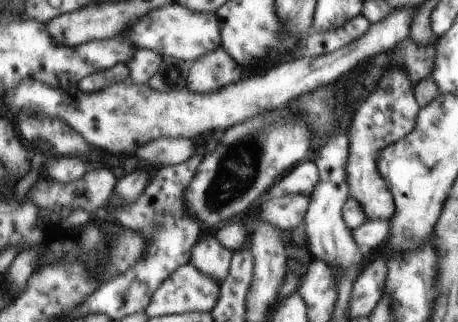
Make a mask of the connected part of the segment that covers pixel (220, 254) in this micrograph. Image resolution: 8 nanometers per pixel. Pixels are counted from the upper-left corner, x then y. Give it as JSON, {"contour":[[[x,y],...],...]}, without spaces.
{"contour":[[[207,236],[199,239],[193,246],[190,263],[221,284],[228,275],[232,256],[233,252],[225,248],[216,236]]]}

